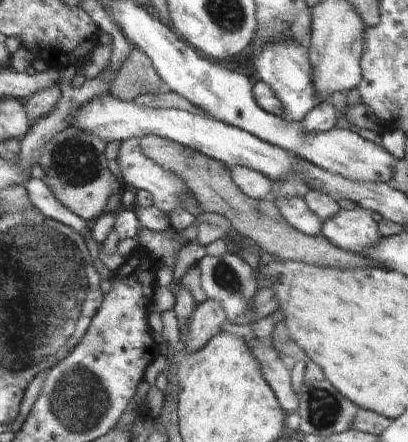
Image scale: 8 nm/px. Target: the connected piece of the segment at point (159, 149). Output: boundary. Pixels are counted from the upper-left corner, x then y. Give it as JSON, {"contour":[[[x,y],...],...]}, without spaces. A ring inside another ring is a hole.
{"contour":[[[155,135],[139,138],[142,153],[165,170],[172,172],[183,180],[200,205],[204,213],[222,214],[228,218],[234,231],[255,241],[263,252],[274,256],[281,263],[286,261],[301,261],[309,264],[337,268],[384,268],[372,262],[358,252],[349,252],[336,247],[324,236],[309,236],[294,229],[283,217],[270,199],[255,200],[244,195],[231,178],[231,170],[222,162],[209,158],[181,143],[161,138]]]}

